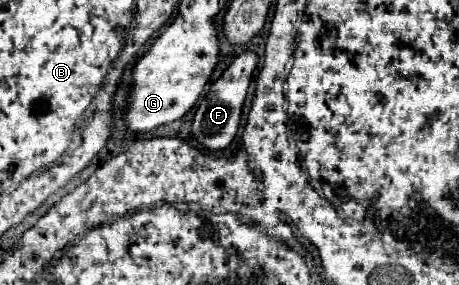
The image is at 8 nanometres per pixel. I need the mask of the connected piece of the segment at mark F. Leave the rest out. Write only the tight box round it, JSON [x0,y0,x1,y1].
[192,50,258,152]

